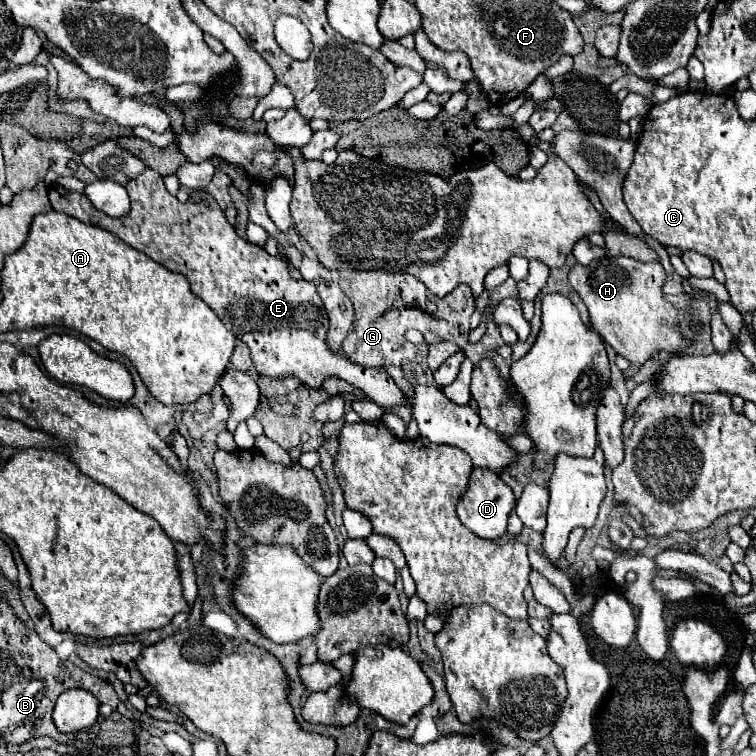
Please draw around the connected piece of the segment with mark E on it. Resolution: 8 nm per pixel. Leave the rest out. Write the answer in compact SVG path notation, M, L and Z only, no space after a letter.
M145 170L131 180L127 192L131 196L131 212L123 218L105 214L105 224L103 212L91 212L85 194L53 184L49 186L49 200L53 210L101 226L161 266L183 274L193 294L205 300L223 324L249 346L259 374L293 374L311 388L319 388L327 376L337 376L363 390L365 396L381 408L391 408L403 400L401 388L383 370L353 364L327 348L327 316L315 286L305 280L295 280L289 274L289 262L285 258L271 256L263 248L237 236L211 196L201 192L193 194L193 200L205 198L211 206L181 204L165 190L161 174L155 170Z

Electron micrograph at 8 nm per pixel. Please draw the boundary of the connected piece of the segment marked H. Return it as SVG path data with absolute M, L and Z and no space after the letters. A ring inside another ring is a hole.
M605 256L591 266L575 264L569 272L569 284L585 302L593 328L603 340L631 364L643 366L657 352L685 352L693 342L683 336L679 326L679 310L665 300L663 284L667 272L661 264L643 264L631 258Z

